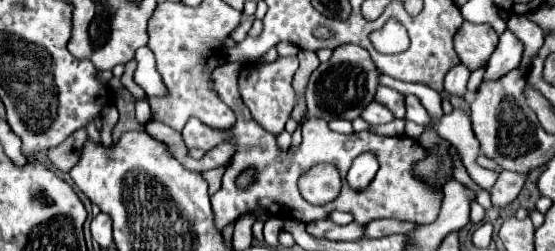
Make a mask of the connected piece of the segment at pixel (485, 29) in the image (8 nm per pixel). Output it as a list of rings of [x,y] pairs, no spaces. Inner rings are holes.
[[[464,21],[454,35],[454,47],[458,51],[458,57],[470,71],[484,67],[496,45],[498,33],[490,25],[474,25]]]

